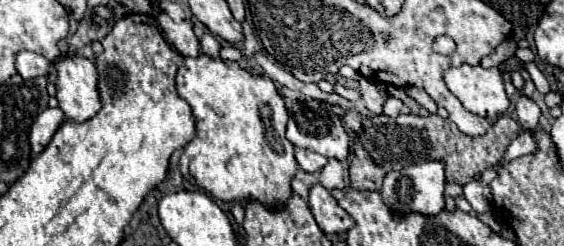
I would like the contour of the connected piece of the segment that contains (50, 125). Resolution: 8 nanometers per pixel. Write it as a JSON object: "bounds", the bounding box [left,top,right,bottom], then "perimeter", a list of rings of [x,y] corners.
{"bounds":[30,107,64,155],"perimeter":[[[48,107],[46,111],[42,111],[38,115],[38,119],[34,121],[32,129],[30,129],[30,145],[32,145],[32,151],[38,155],[44,151],[44,147],[50,143],[52,135],[56,133],[56,129],[64,123],[64,113],[62,109],[52,109]]]}

